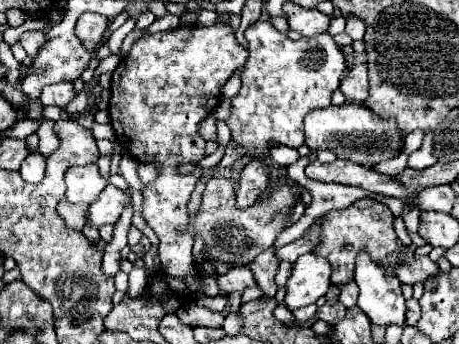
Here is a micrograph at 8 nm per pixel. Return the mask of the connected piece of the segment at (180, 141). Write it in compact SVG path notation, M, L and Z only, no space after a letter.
M182 25L172 31L154 33L148 37L140 37L132 43L130 53L120 61L120 65L112 73L112 97L108 103L110 119L116 131L118 143L140 163L150 163L158 167L158 177L142 191L144 193L144 219L154 229L154 233L160 239L160 265L162 271L168 275L176 275L186 281L188 289L194 297L200 297L204 293L204 287L198 279L198 273L192 265L192 245L194 237L188 231L188 213L186 203L190 199L190 193L194 191L196 181L200 179L200 171L180 175L178 167L192 163L198 165L200 159L206 155L204 145L206 141L198 135L198 125L216 109L220 103L220 89L222 85L232 77L232 73L240 67L244 67L248 59L248 51L236 41L234 31L230 25L210 25L210 27L198 27L198 25Z

